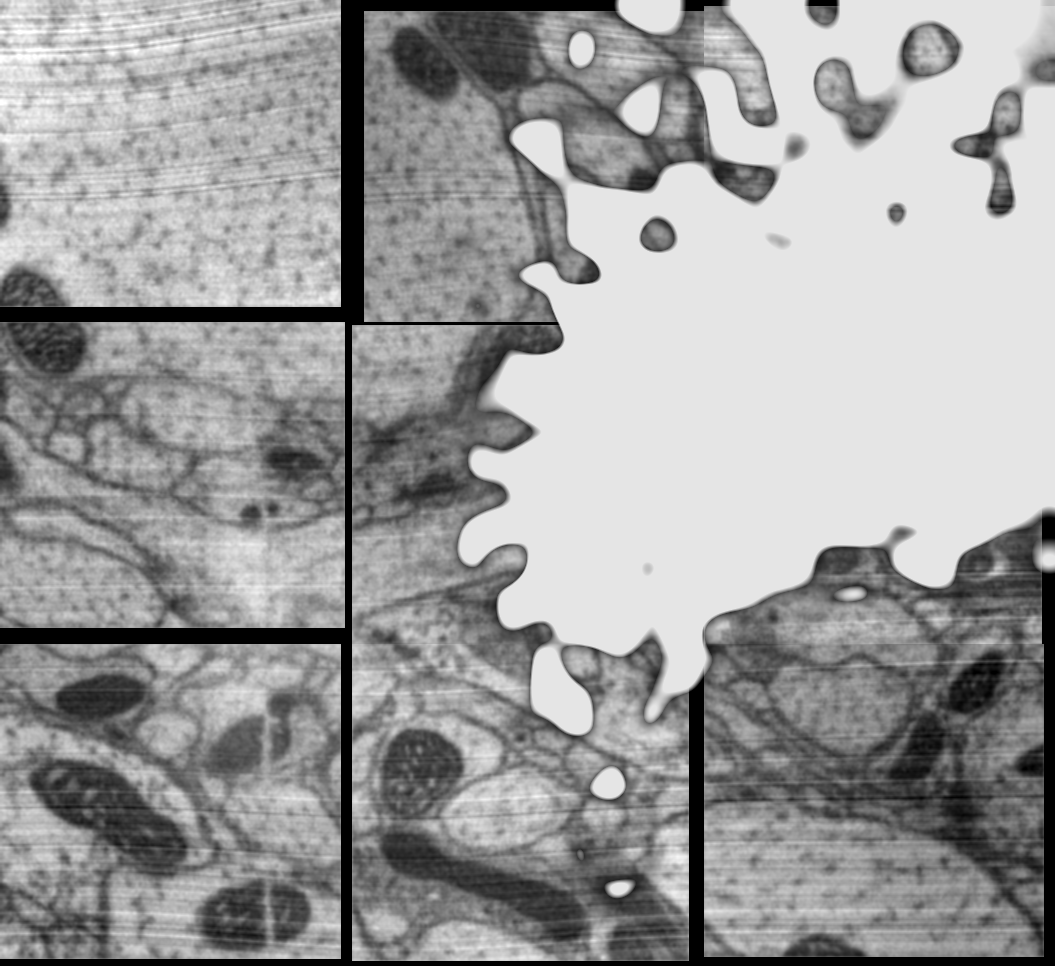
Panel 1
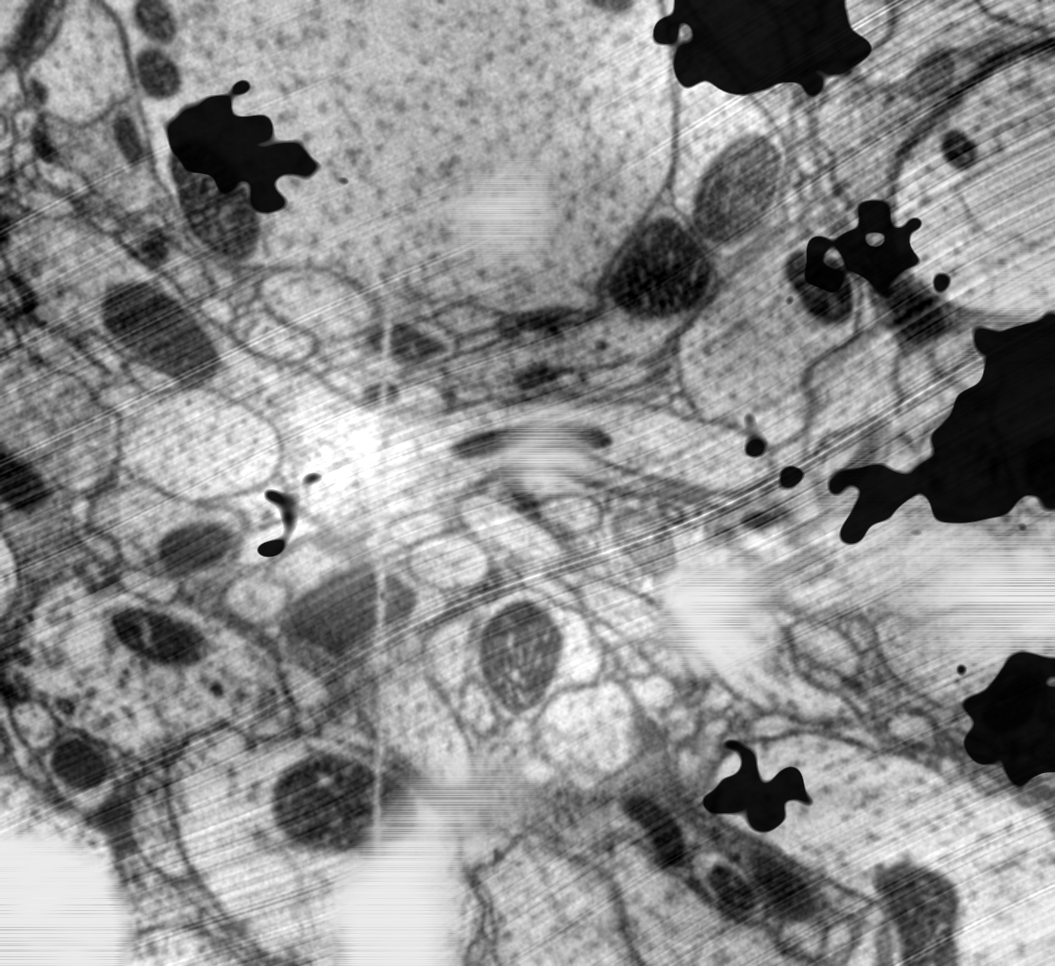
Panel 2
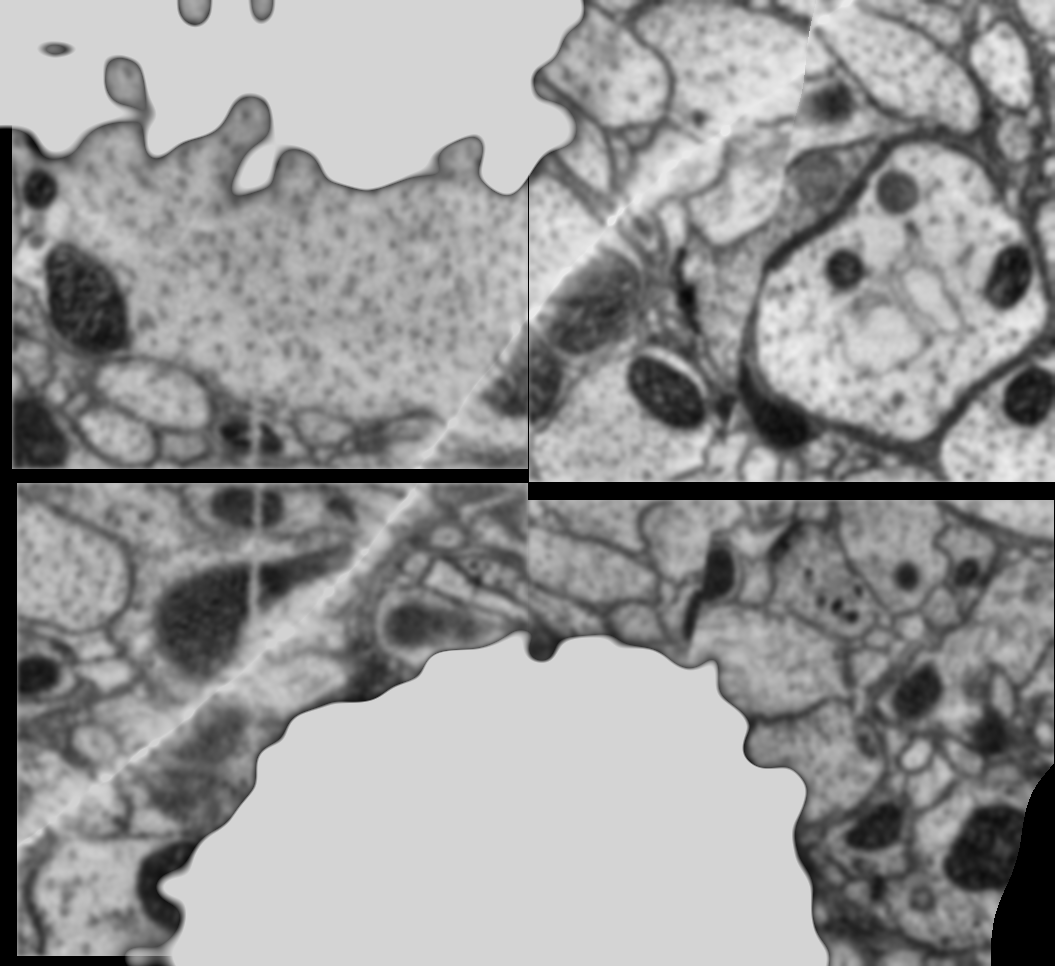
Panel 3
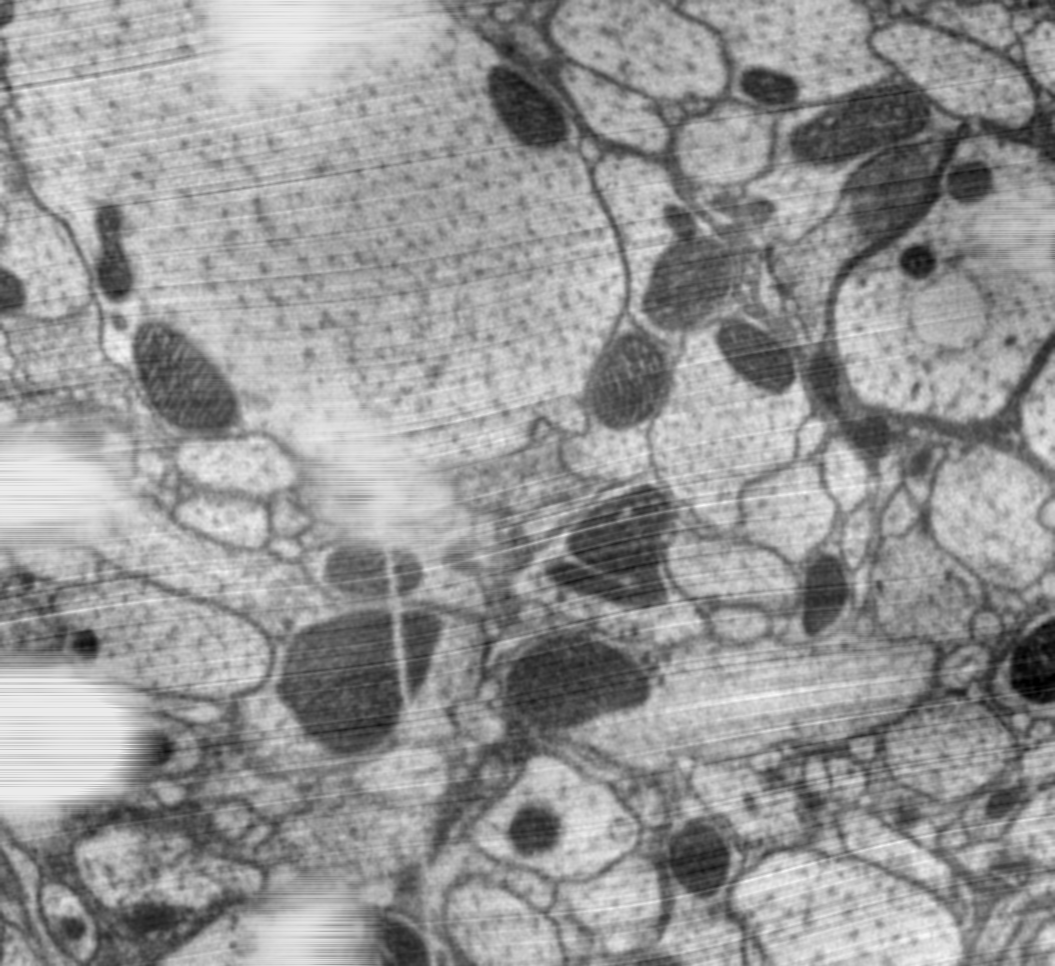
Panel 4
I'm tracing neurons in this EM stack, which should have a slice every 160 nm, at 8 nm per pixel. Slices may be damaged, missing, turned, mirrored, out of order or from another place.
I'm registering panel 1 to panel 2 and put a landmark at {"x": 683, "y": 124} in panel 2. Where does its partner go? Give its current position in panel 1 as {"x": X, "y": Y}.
{"x": 550, "y": 230}

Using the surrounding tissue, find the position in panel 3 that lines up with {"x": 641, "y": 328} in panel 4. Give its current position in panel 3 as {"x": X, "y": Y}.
{"x": 538, "y": 340}

